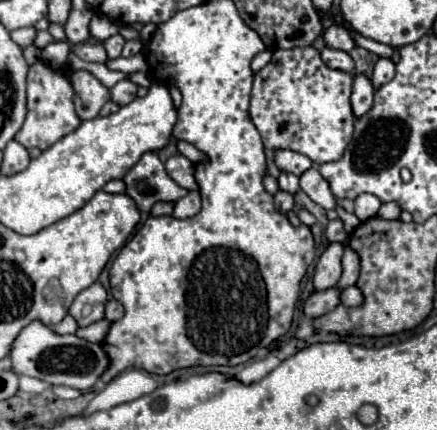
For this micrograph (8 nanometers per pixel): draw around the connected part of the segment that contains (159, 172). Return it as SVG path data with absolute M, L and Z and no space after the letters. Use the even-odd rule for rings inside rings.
M145 152L141 160L123 176L125 194L133 198L139 212L149 214L157 202L175 202L187 194L165 172L155 152Z

